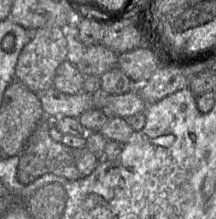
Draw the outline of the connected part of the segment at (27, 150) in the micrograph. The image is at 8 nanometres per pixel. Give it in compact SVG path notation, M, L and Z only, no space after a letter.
M44 116L27 139L19 153L18 181L29 184L46 173L53 173L69 180L81 179L91 174L100 160L86 147L72 148L61 142L55 142L49 135L49 128Z

